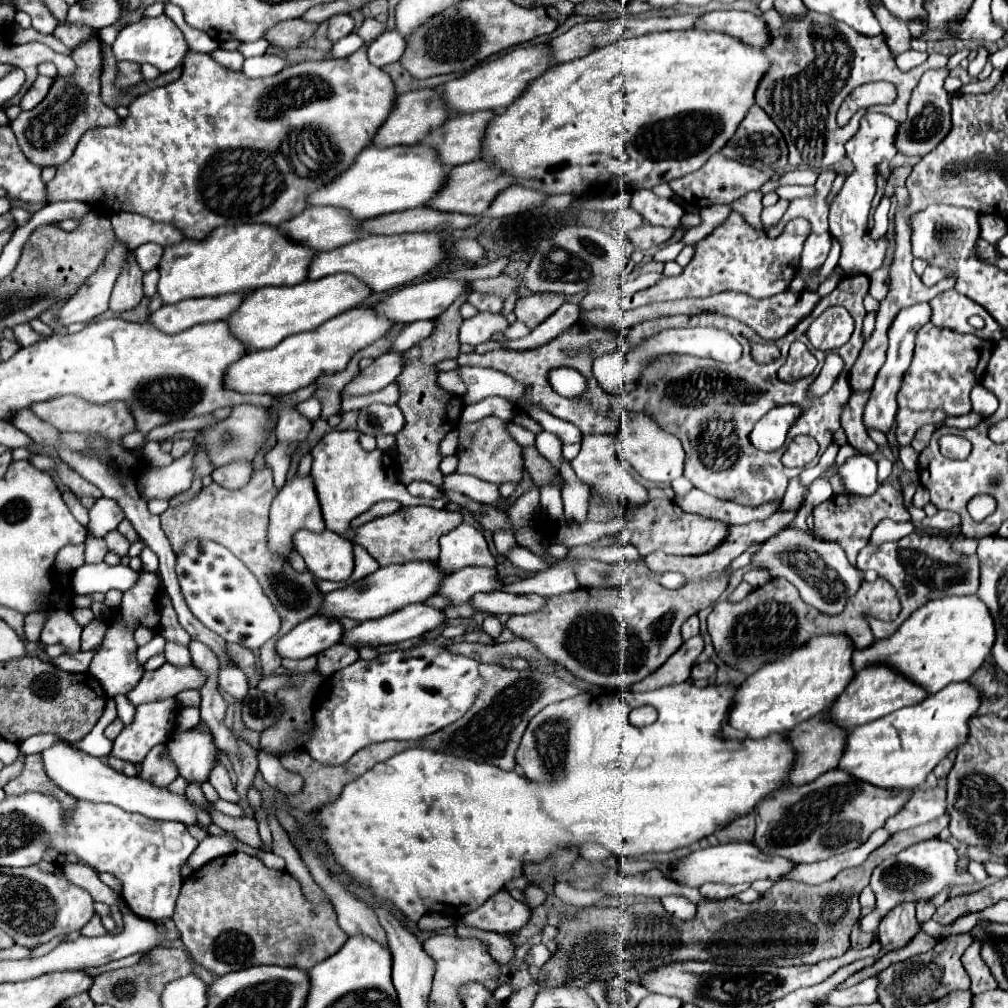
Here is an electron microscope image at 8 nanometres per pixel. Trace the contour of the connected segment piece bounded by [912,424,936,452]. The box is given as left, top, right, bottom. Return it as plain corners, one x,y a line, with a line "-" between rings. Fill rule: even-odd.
928,424
928,426
922,426
922,428
916,432
916,436
914,436
914,440
912,440
912,446
914,446
916,452
922,452
922,450
928,446
930,436
932,436
934,430
936,430
936,424

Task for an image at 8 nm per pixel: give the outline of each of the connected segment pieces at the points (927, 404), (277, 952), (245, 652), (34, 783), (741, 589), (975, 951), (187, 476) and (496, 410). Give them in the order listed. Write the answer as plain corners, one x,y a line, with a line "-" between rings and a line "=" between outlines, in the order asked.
924,324
924,328
920,328
916,334
914,358
896,396
898,408
944,410
948,416
968,414
972,408
970,392
976,384
980,384
990,356
990,340
982,340
974,334
960,334
950,328
938,328
934,324
=
234,852
192,872
172,916
194,964
222,976
250,966
294,966
310,970
348,940
330,904
312,904
286,870
266,868
246,852
=
228,644
228,654
230,654
232,660
236,660
236,664
244,670
244,674
248,676
250,686
256,686
260,678
256,678
256,676
254,676
254,670
252,670
252,666
254,666
254,656
252,656
252,652
250,652
248,648
238,646
238,644
=
32,754
32,756
24,756
24,770
20,772
20,776
16,776
14,780
10,780
4,786
6,794
24,794
24,792
44,792
44,794
52,794
56,796
64,808
74,808
72,804
76,802
76,798
68,796
66,792
62,792
60,788
56,788
44,774
42,768
42,758
40,754
=
742,581
739,586
732,592
728,600
732,603
743,600
750,592
753,591
753,587
746,581
=
974,940
974,944
970,944
966,948
964,966
966,966
966,972
970,976
972,994
976,995
980,992
996,989
996,980
992,978
990,969
984,964
984,960
980,956
980,940
=
194,450
174,460
166,468
150,468
146,476
140,478
140,494
144,500
172,498
186,492
194,478
=
488,396
484,400
480,400
478,404
474,406
468,406
462,416
460,416
460,422
470,422
470,420
480,420
480,418
486,418
486,416
498,416
506,422
512,420
514,416
514,406
504,400
504,398
498,398
498,396

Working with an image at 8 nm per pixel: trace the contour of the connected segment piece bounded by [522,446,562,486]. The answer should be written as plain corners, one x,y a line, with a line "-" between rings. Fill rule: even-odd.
526,446
522,450
522,456
524,456
524,468
528,470
528,474
532,476
536,486
544,486
552,480
558,480
562,484
562,478
554,476
554,470
550,468
548,460
538,452
536,446

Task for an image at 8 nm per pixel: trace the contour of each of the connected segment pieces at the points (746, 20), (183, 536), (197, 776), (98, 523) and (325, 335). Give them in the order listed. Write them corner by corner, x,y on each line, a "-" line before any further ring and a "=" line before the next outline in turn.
710,12
696,20
694,28
728,32
728,36
736,36
736,40
744,40
744,44
752,46
766,46
768,42
768,28
760,16
750,12
=
264,464
262,468
254,468
252,480
244,488
228,490
212,482
210,486
204,486
192,500
182,502
180,506
168,508
160,516
164,534
168,536
176,556
180,554
180,548
184,548
188,540
212,540
232,550
232,554
238,556
262,584
266,596
272,600
276,612
282,618
280,634
268,644
264,644
264,648
260,648
260,666
262,666
264,678
272,676
280,668
280,656
274,654
274,642
286,632
290,632
296,624
304,622
306,618
312,618
320,610
324,600
310,572
298,574
290,564
282,564
282,560
274,558
266,548
268,510
274,496
276,496
276,488
272,484
272,470
268,464
=
196,730
178,732
168,742
168,754
178,774
188,782
206,782
208,774
216,762
216,746
212,734
202,734
=
100,498
90,508
90,524
88,534
92,538
104,538
110,530
116,530
116,526
122,522
124,512
120,506
110,498
=
370,306
352,308
324,322
320,328
312,332
292,334
282,340
276,348
258,350
242,356
234,364
228,366
224,376
224,388
240,394
270,394
282,396
296,392
298,388
310,386
322,374
336,374
346,368
348,360
360,348
372,344
380,336
384,336
392,328
392,322
372,312

